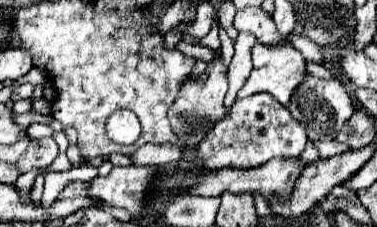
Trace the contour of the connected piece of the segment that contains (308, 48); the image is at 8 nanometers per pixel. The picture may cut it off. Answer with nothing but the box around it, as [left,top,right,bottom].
[288,35,326,65]

